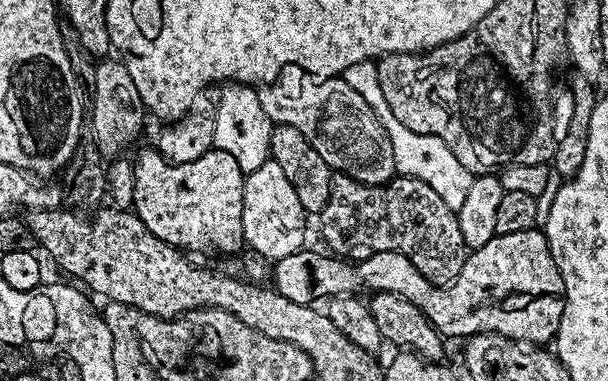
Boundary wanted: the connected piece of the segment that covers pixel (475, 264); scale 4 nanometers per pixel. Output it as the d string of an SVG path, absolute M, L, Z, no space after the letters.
M536 227L529 231L513 231L513 235L497 235L493 239L489 239L489 243L485 243L485 247L471 251L465 260L465 265L461 267L461 275L457 275L457 279L452 281L450 285L435 285L429 279L425 279L425 275L421 275L421 271L417 271L417 267L412 263L410 256L399 253L397 250L382 251L380 254L375 254L371 258L366 258L364 261L354 261L348 259L340 259L335 255L323 253L314 253L310 247L304 248L302 251L281 258L280 261L274 262L275 281L273 281L274 289L281 295L285 295L285 299L293 299L293 303L301 303L302 305L315 305L322 302L324 299L334 299L337 297L349 297L352 295L363 295L363 292L368 289L368 294L376 293L392 293L393 295L401 295L405 299L409 299L409 303L413 303L421 310L431 322L434 323L438 333L442 333L444 338L463 337L462 339L470 339L476 337L478 333L499 333L503 337L508 337L514 341L527 341L531 345L540 347L546 346L548 343L554 342L555 332L559 330L561 323L561 315L563 314L563 280L561 279L561 271L557 271L557 263L553 263L553 255L551 248L547 242L547 237L543 234L542 228Z

